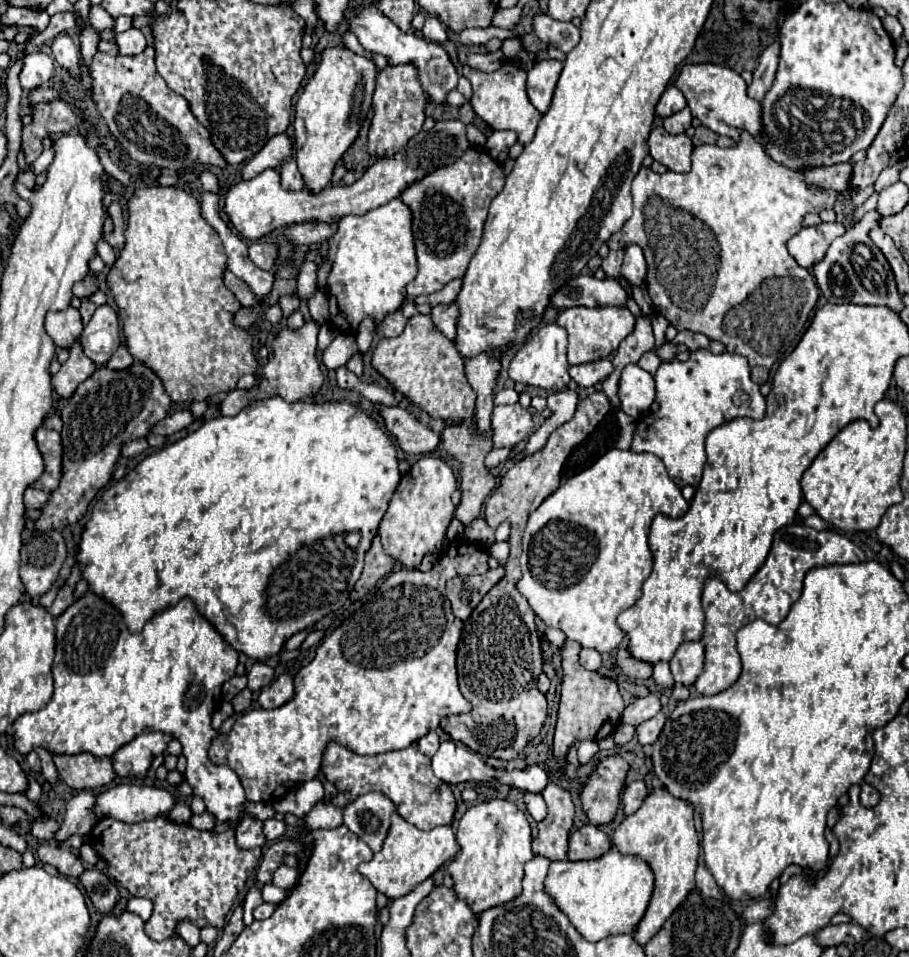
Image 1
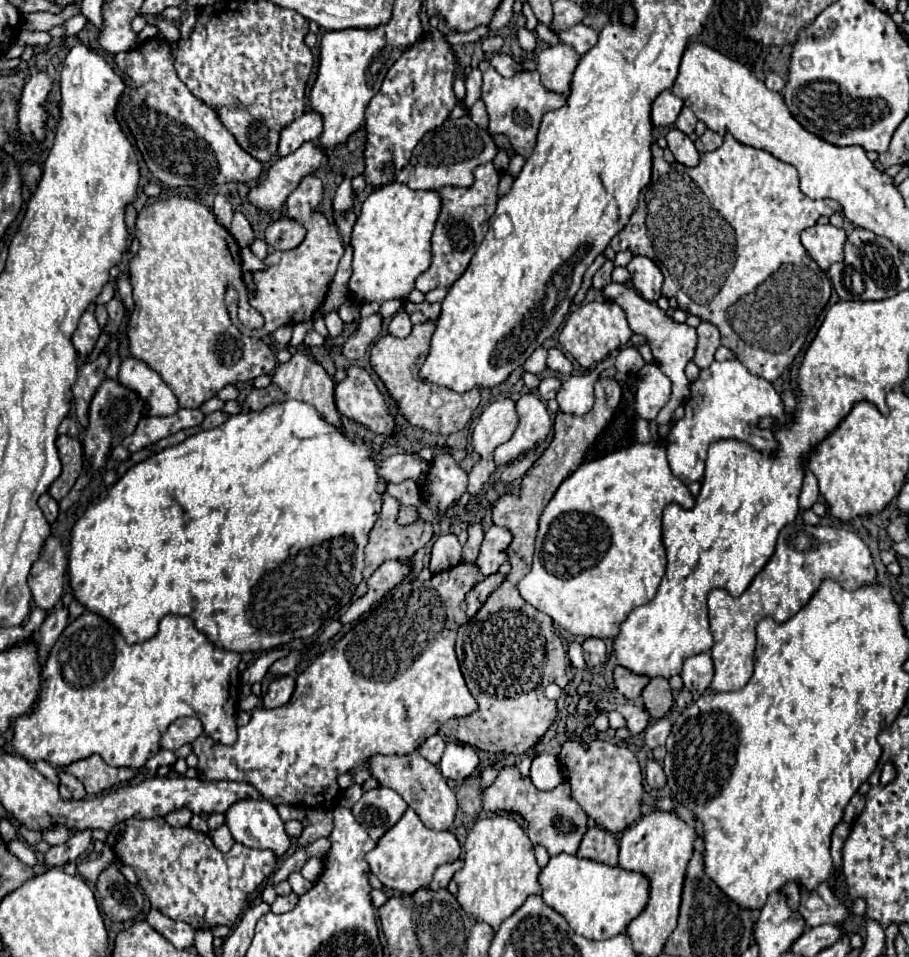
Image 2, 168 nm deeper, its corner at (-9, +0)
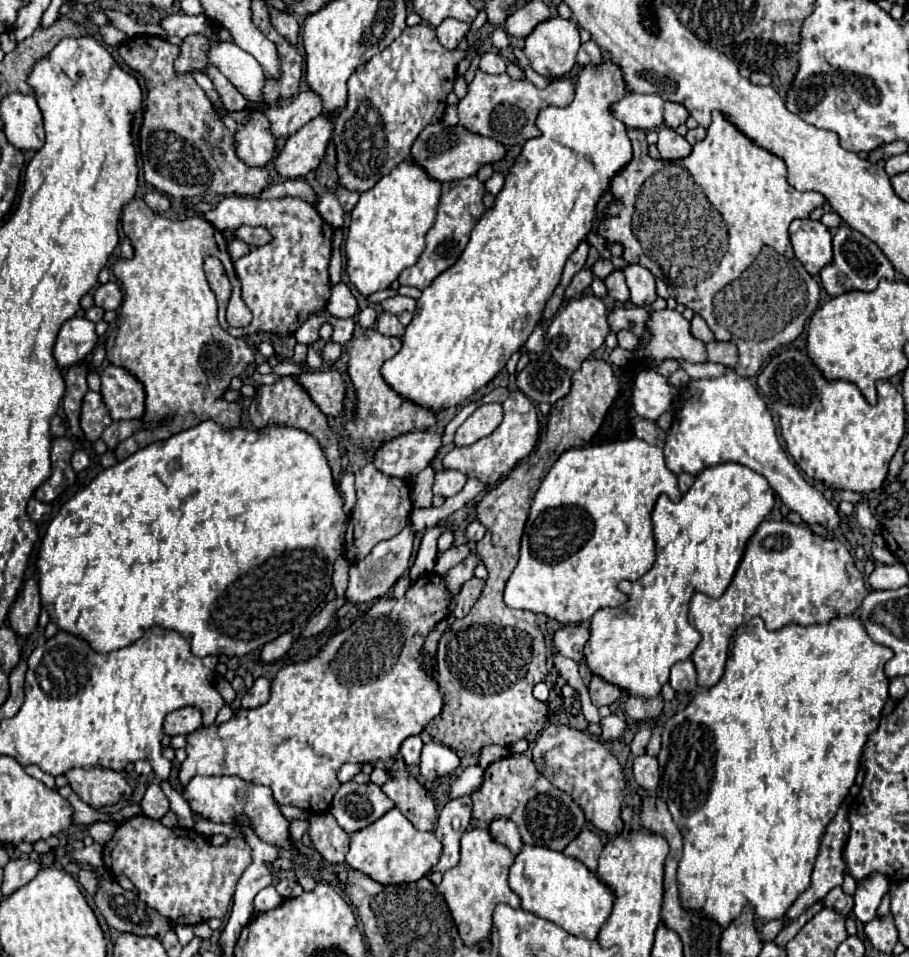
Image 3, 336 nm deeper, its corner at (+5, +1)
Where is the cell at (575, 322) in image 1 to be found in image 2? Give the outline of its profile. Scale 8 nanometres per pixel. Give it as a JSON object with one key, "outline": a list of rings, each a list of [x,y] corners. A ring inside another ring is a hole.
{"outline":[[[592,301],[592,303],[580,305],[578,309],[574,309],[568,315],[564,329],[560,333],[560,343],[562,343],[562,349],[568,357],[574,357],[574,361],[580,367],[590,369],[596,363],[600,363],[602,359],[606,359],[614,349],[626,347],[630,337],[632,337],[632,329],[628,327],[624,311],[616,303],[612,303],[612,301]]]}

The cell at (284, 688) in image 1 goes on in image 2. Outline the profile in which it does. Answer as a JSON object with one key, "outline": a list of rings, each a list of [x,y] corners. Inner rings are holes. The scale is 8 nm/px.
{"outline":[[[290,675],[272,681],[272,685],[268,687],[268,693],[264,695],[264,707],[276,709],[276,707],[286,705],[294,693],[294,687],[296,687],[296,681]]]}

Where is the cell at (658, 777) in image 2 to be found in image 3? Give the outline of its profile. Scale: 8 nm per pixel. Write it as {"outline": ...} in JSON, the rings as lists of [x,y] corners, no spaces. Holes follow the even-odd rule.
{"outline":[[[638,756],[634,758],[634,776],[636,782],[644,788],[644,790],[656,790],[660,774],[658,774],[658,760],[654,756]]]}

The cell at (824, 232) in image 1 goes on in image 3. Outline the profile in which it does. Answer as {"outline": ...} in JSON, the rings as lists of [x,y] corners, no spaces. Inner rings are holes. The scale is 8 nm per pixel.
{"outline":[[[796,218],[790,224],[790,238],[794,256],[808,274],[818,274],[832,262],[832,234],[820,220]]]}

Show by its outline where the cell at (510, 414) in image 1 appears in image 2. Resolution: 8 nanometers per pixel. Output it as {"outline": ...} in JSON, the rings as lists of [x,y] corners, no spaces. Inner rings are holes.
{"outline":[[[526,393],[516,403],[518,427],[510,441],[496,447],[494,461],[496,465],[508,465],[510,461],[522,457],[526,451],[542,445],[552,429],[552,421],[546,405],[534,393]]]}

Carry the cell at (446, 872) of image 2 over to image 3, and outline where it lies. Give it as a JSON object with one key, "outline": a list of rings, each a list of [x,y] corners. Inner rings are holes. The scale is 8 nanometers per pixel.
{"outline":[[[462,796],[456,800],[450,800],[440,810],[438,824],[434,828],[436,838],[444,844],[440,862],[432,868],[434,872],[446,872],[448,868],[454,868],[458,864],[460,856],[460,836],[468,830],[472,820],[472,798]]]}

